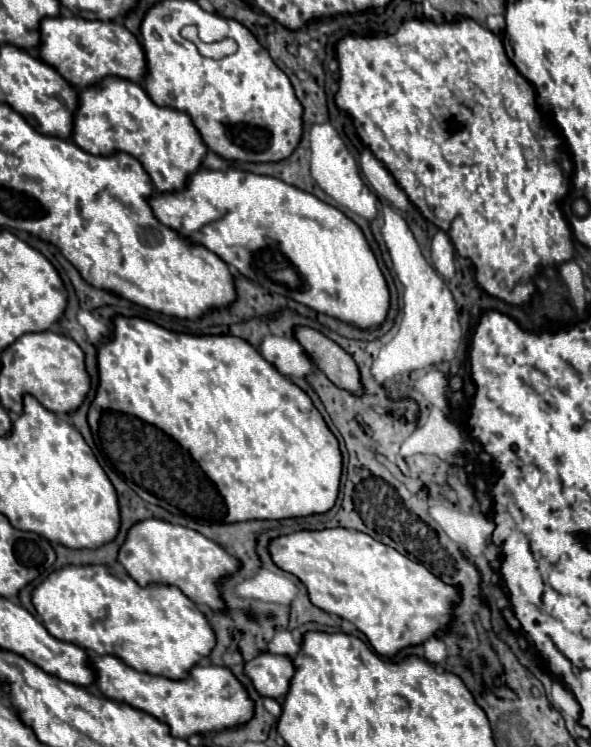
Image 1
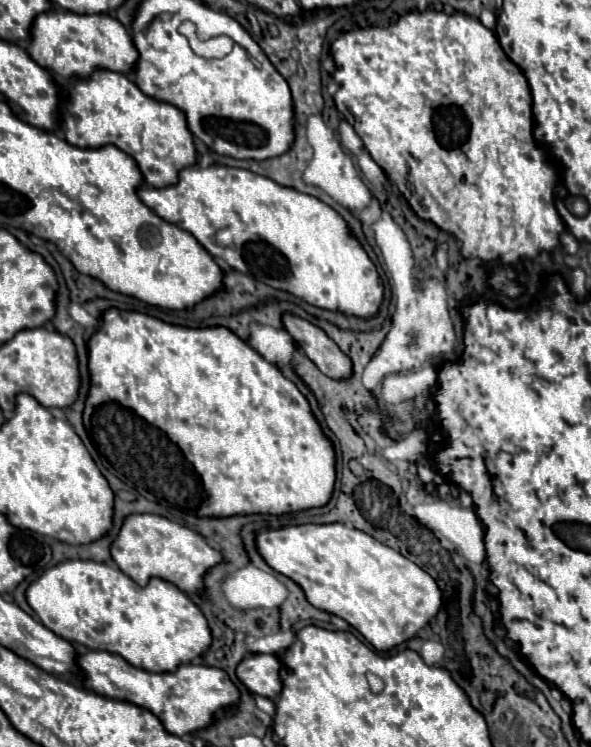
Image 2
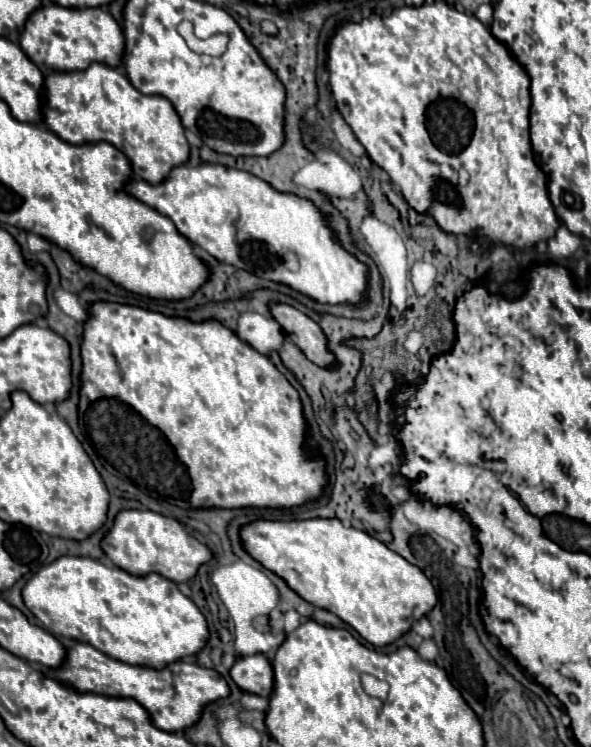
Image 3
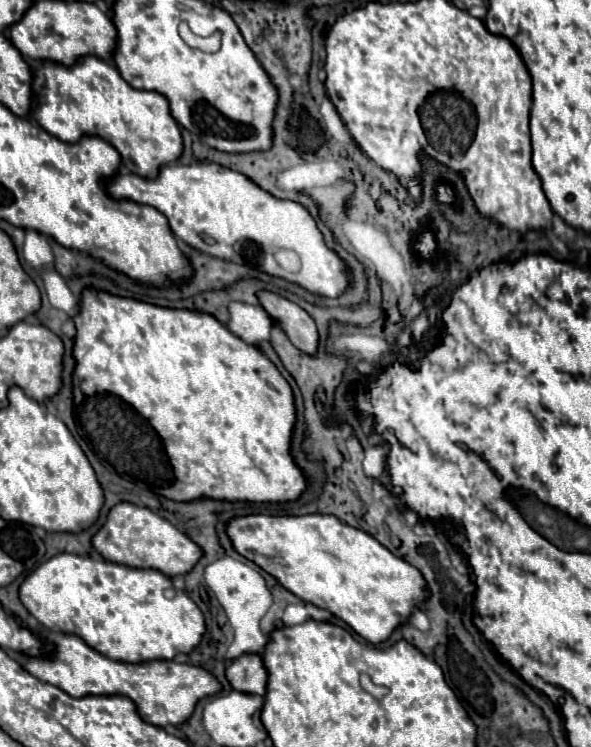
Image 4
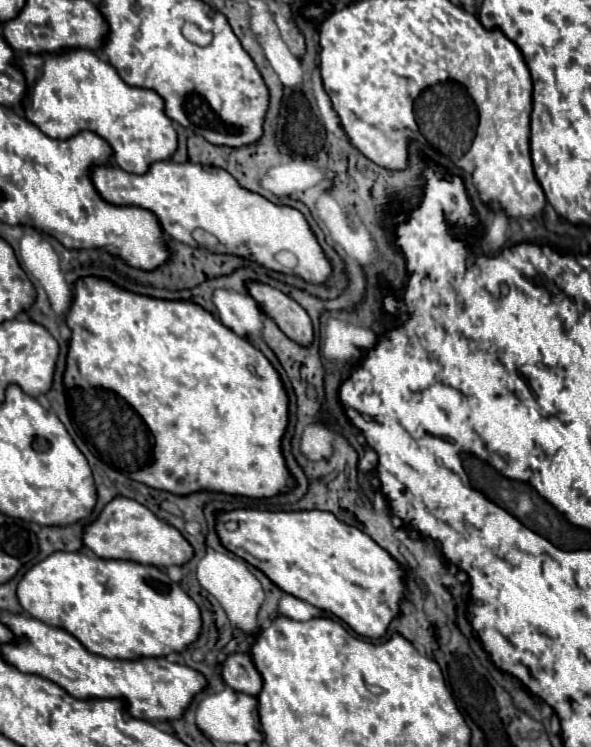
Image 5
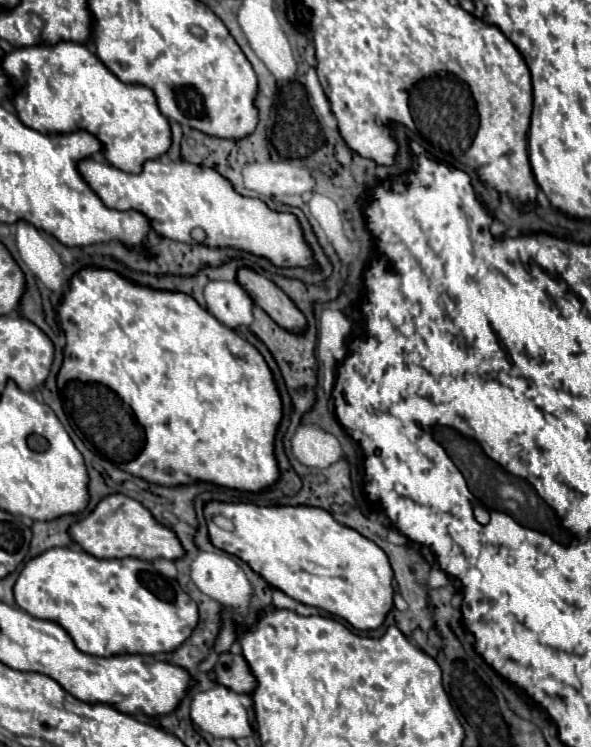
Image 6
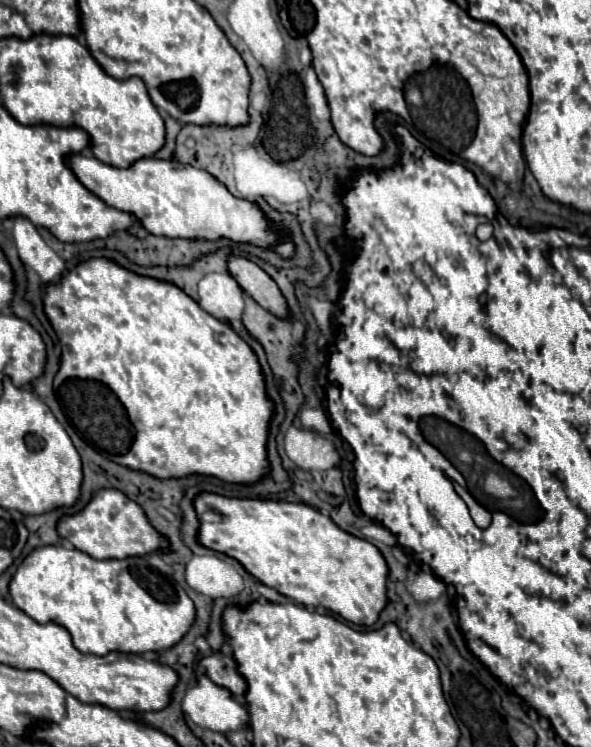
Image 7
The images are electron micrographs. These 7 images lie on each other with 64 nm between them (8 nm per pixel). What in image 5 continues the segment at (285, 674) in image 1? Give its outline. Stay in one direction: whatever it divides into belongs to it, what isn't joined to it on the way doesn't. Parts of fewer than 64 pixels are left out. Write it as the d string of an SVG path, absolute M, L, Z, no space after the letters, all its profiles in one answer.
M234 652L226 656L226 660L222 662L222 678L236 692L256 696L262 688L262 678L248 654Z

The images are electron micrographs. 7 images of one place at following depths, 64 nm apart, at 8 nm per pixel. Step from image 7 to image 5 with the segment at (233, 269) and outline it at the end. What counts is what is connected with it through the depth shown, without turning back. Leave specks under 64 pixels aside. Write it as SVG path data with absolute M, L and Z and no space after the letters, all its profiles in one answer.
M246 282L250 296L258 302L258 306L278 324L278 328L302 346L310 346L312 342L312 322L306 310L296 304L292 298L282 294L280 290L262 284L262 282Z

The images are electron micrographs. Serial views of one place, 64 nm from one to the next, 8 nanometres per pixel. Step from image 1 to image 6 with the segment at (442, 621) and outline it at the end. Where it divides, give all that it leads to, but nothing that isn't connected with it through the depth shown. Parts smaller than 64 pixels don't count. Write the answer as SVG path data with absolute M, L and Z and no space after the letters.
M206 502L204 516L224 516L234 524L234 530L224 530L208 520L208 538L212 546L240 558L270 586L282 590L290 598L322 608L334 616L344 618L358 630L376 630L392 604L392 568L384 550L372 540L364 538L352 528L338 524L332 514L312 506L258 506L250 502Z

